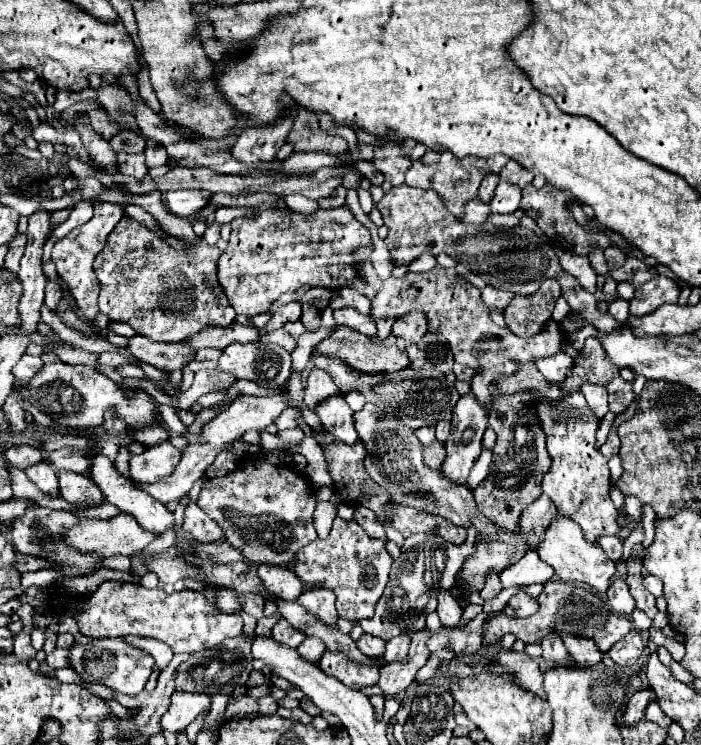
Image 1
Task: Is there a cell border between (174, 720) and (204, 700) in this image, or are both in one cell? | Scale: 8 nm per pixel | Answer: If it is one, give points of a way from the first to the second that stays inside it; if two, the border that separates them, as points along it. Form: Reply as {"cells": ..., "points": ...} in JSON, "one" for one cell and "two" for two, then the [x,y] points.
{"cells":"one","points":[[174,716]]}

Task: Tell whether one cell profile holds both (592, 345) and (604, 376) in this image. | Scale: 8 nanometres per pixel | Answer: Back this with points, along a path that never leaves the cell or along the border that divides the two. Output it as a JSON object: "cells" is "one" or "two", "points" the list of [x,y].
{"cells":"one","points":[[598,361]]}

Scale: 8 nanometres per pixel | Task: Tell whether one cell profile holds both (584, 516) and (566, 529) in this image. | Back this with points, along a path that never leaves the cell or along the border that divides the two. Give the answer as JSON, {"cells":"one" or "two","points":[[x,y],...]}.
{"cells":"two","points":[[558,515],[574,520],[582,528],[583,534],[586,536],[586,539],[588,541],[591,541],[592,543],[597,543]]}

